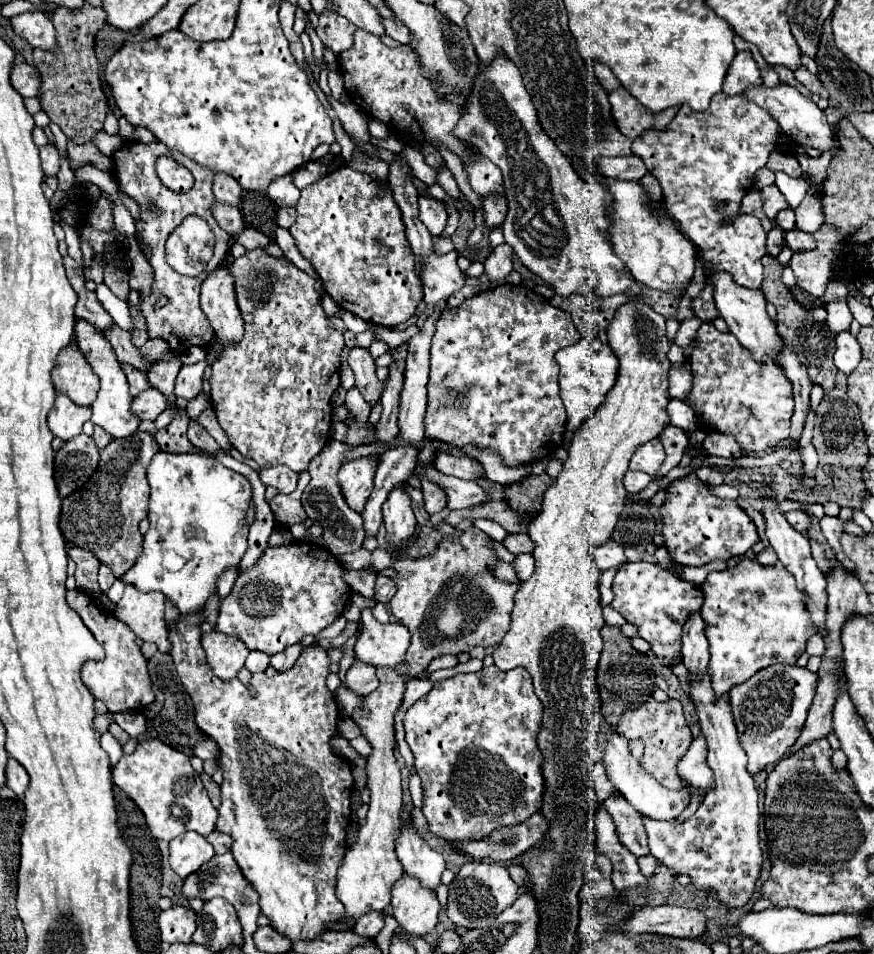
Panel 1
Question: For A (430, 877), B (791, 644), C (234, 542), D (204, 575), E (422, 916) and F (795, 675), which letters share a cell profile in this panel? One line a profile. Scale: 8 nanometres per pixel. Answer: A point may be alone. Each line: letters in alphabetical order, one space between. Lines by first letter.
A
B
C D
E
F

